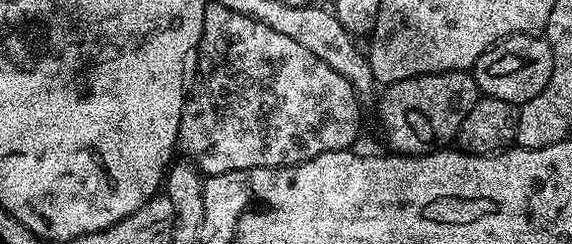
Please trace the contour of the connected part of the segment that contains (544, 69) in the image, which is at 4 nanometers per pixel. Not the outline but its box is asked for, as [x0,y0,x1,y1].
[471,33,553,107]

